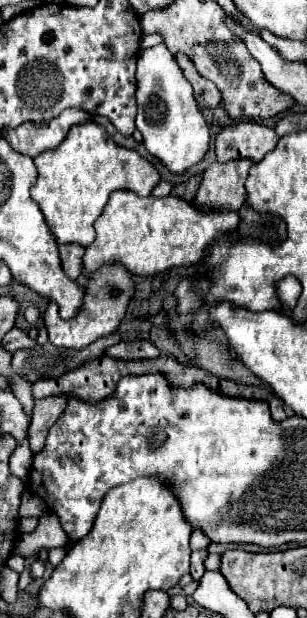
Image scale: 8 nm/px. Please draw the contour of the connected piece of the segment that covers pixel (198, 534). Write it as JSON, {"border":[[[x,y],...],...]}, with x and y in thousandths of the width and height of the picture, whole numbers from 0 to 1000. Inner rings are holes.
{"border":[[[638,854],[638,858],[625,861],[625,871],[619,871],[619,887],[625,887],[625,890],[671,890],[678,880],[684,880],[684,874],[664,867],[664,861]]]}

